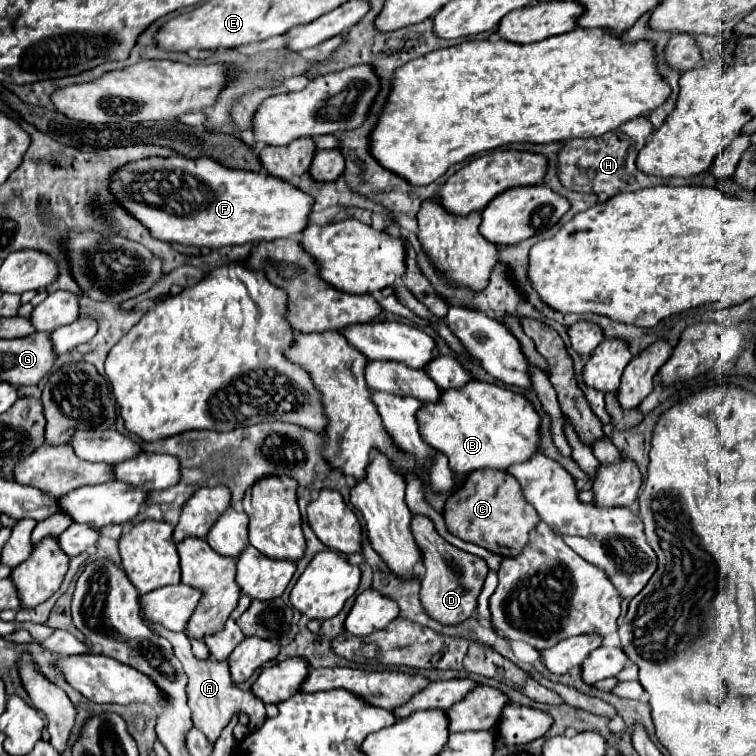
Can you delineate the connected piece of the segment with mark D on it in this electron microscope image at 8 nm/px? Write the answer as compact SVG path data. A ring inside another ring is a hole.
M413 515L411 533L413 533L415 541L419 543L423 565L425 565L425 575L421 577L421 603L425 607L425 611L433 619L447 623L447 625L455 625L455 623L469 619L473 609L477 607L477 597L481 593L485 575L489 571L485 559L471 555L467 551L461 551L455 545L447 543L435 531L433 521L427 515ZM447 561L451 561L451 565L459 565L459 573L461 573L459 577L455 577L455 573L451 573L451 565L447 565Z

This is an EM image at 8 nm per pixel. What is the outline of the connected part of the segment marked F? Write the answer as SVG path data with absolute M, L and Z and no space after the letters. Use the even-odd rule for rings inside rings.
M151 157L141 159L137 163L129 163L115 173L111 191L133 217L147 225L155 239L195 247L225 247L243 245L249 241L273 241L291 235L297 237L299 233L303 233L303 227L307 227L309 213L315 203L309 193L279 177L261 177L261 173L253 171L225 169L211 159L187 157Z

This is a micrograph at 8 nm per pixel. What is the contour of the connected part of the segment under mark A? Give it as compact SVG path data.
M149 625L155 633L159 633L161 637L169 639L169 643L173 645L173 651L177 655L177 659L183 663L183 669L187 673L187 703L193 711L193 727L197 727L199 731L203 731L203 735L207 737L207 741L215 743L221 735L221 731L227 727L229 719L241 711L249 715L248 728L251 732L255 731L265 723L267 719L267 711L265 711L265 703L259 701L253 693L241 691L233 685L231 675L229 675L229 665L227 663L215 663L215 661L201 661L191 653L191 643L185 637L185 633L171 633L167 629L163 629L161 625Z

